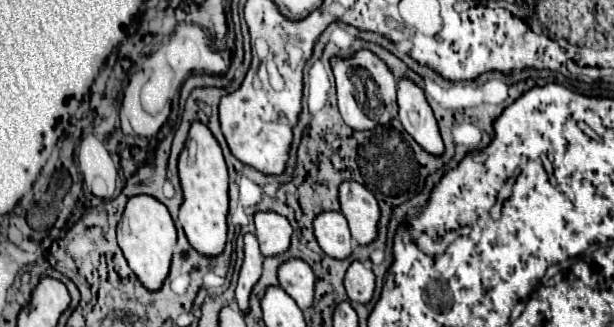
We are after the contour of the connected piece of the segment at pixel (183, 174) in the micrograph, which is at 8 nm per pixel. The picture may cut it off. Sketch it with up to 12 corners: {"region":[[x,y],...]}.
{"region":[[194,123],[178,159],[180,223],[204,257],[224,251],[228,169]]}

